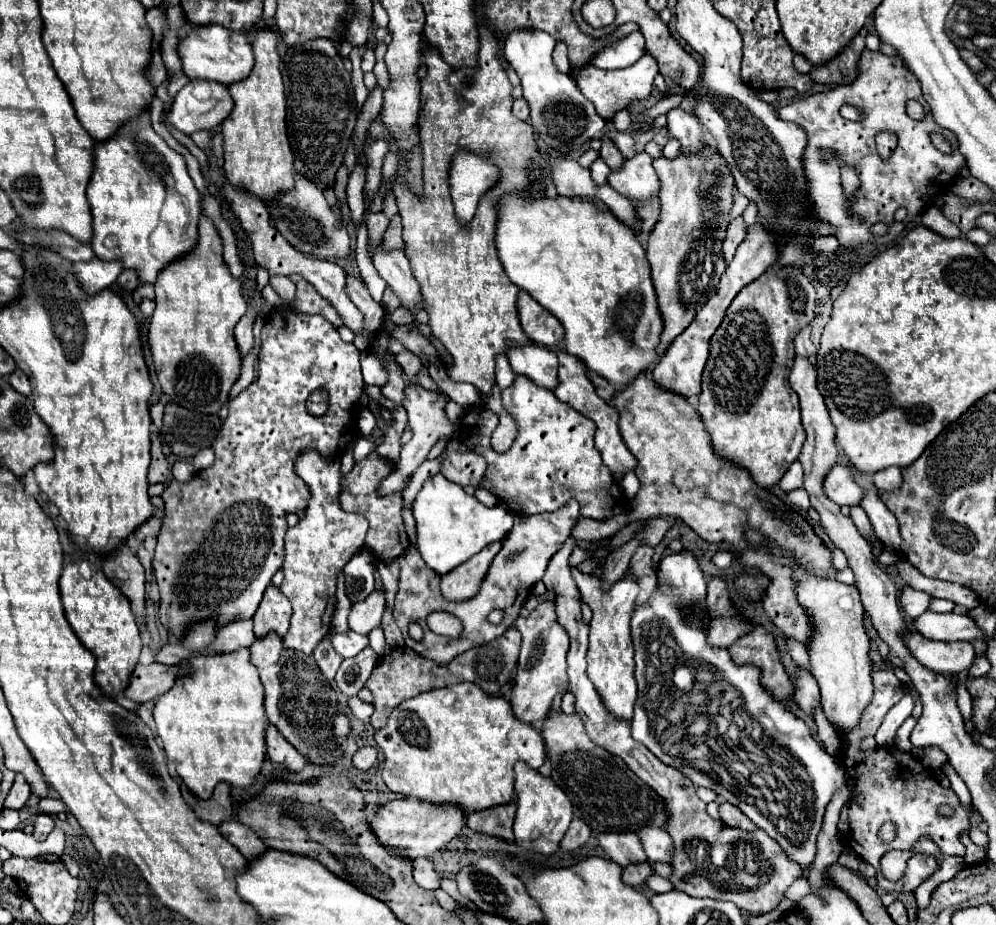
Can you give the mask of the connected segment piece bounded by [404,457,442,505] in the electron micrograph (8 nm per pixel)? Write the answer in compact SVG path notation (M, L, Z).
M438 457L438 459L434 459L434 461L424 461L424 463L416 469L416 473L414 473L408 489L404 491L404 503L406 503L406 505L412 505L416 493L418 493L418 491L422 489L422 485L424 485L424 481L440 471L440 463L442 463L442 461L440 461L440 457Z

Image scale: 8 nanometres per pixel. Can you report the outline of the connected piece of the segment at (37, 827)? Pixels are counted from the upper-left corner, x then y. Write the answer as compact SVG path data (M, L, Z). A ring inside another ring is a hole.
M44 813L36 815L36 819L34 819L34 837L36 837L38 841L44 841L46 835L48 835L52 829L54 829L54 819L52 819L50 815L44 815Z

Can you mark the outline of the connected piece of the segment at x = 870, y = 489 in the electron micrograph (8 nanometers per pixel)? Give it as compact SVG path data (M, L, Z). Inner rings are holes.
M840 453L840 463L846 465L852 471L854 481L864 489L864 497L860 501L860 507L866 511L866 515L870 517L872 529L876 533L876 537L884 543L884 547L892 553L896 553L896 549L900 549L900 531L896 525L896 517L892 517L892 513L886 509L886 505L880 501L878 489L874 487L874 481L870 475L860 473L846 457L844 453Z

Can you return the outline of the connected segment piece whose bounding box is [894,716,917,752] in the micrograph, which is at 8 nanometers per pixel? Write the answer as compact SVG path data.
M910 716L904 721L902 726L897 730L894 738L896 748L904 752L910 752L913 745L910 742L910 734L916 725L917 720Z

